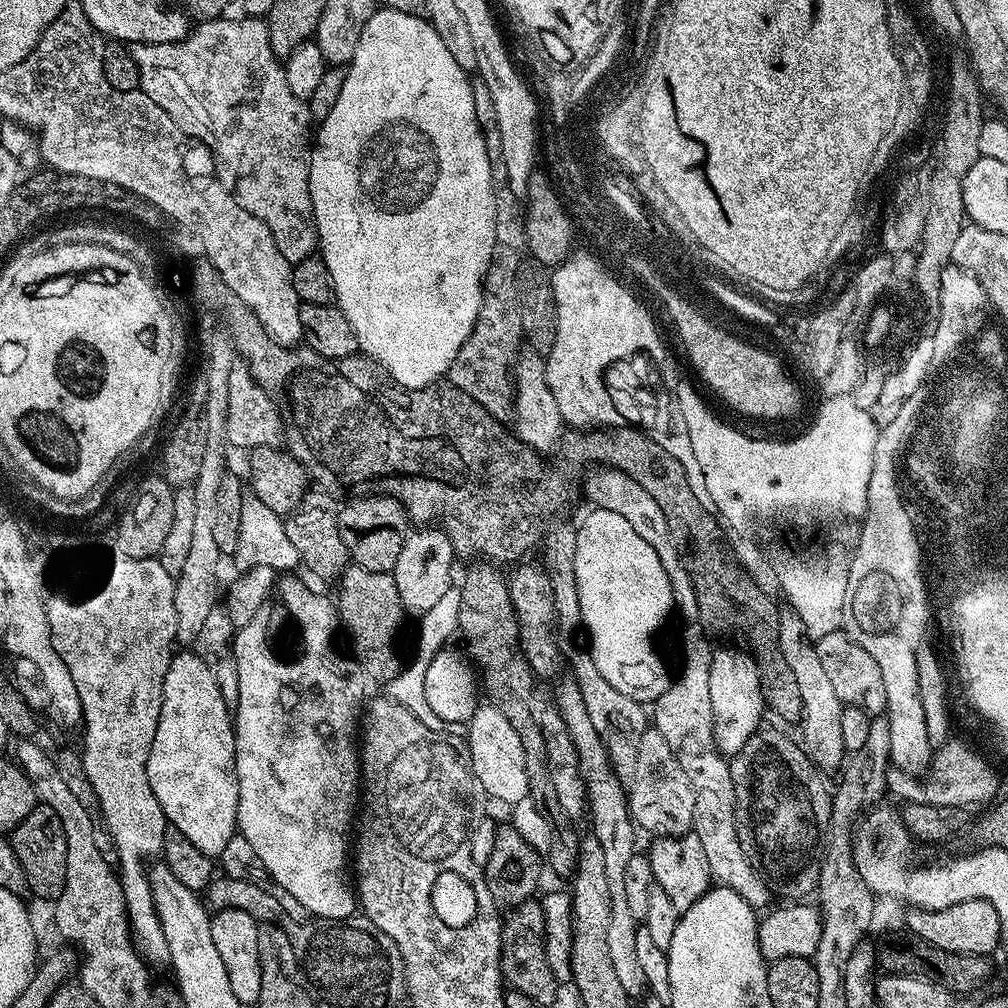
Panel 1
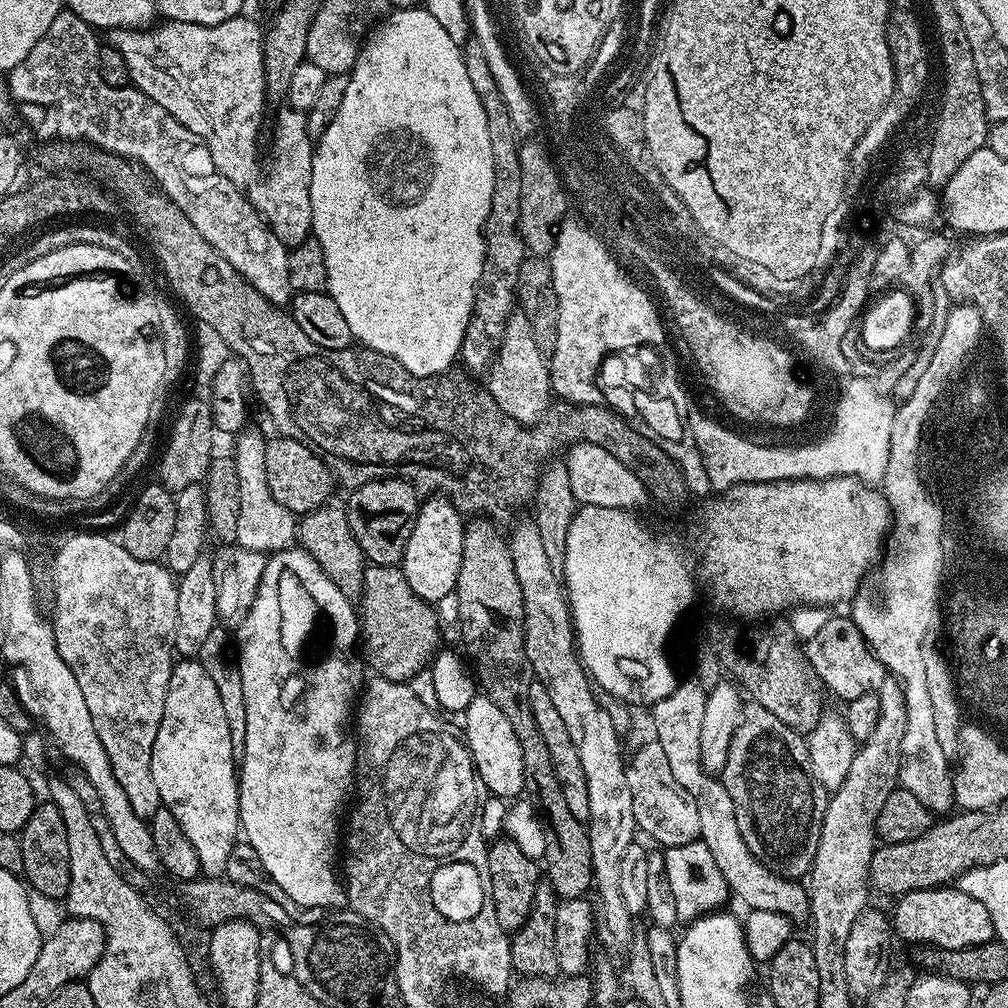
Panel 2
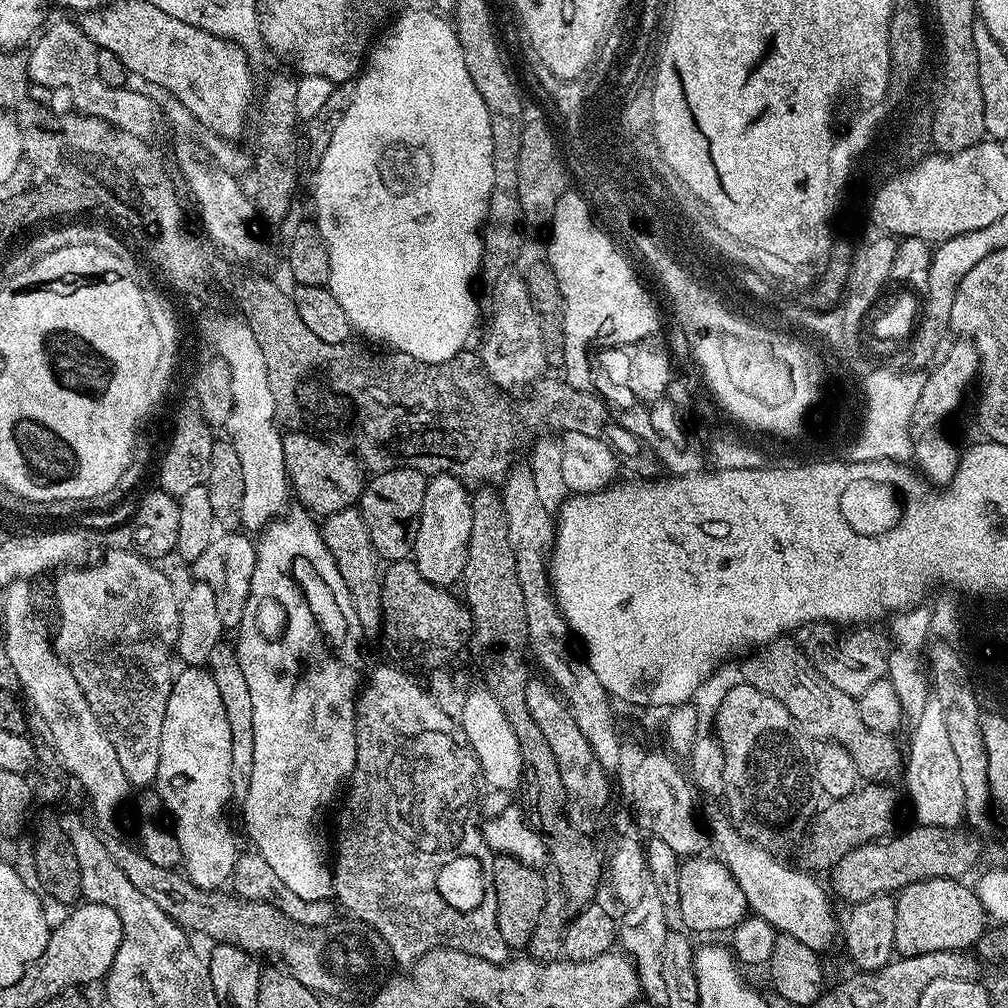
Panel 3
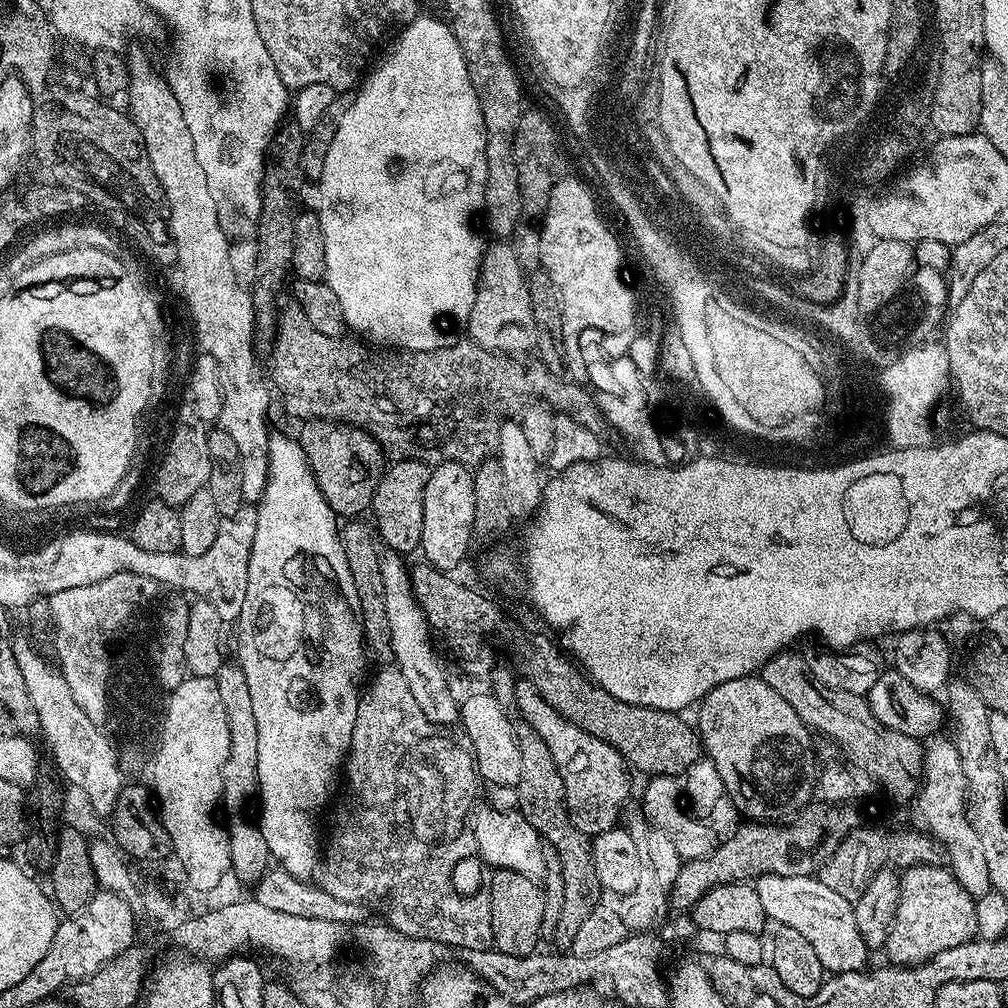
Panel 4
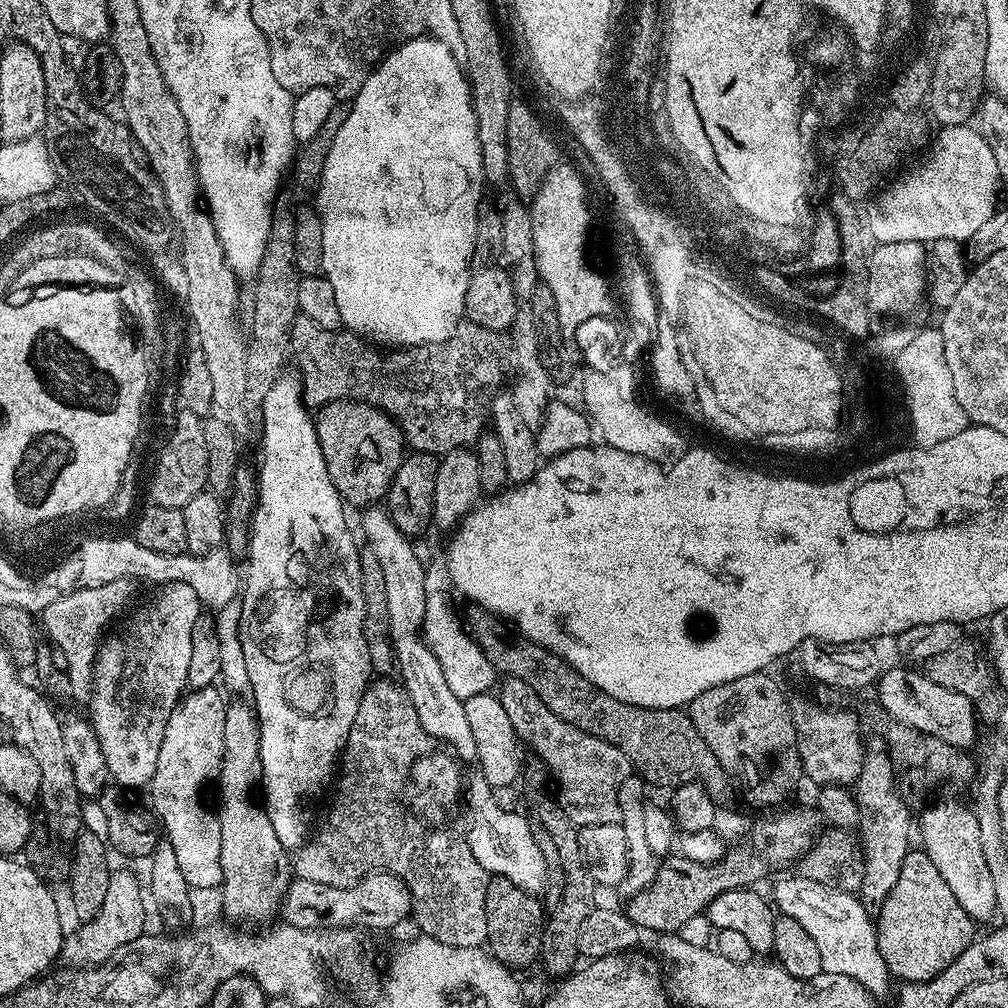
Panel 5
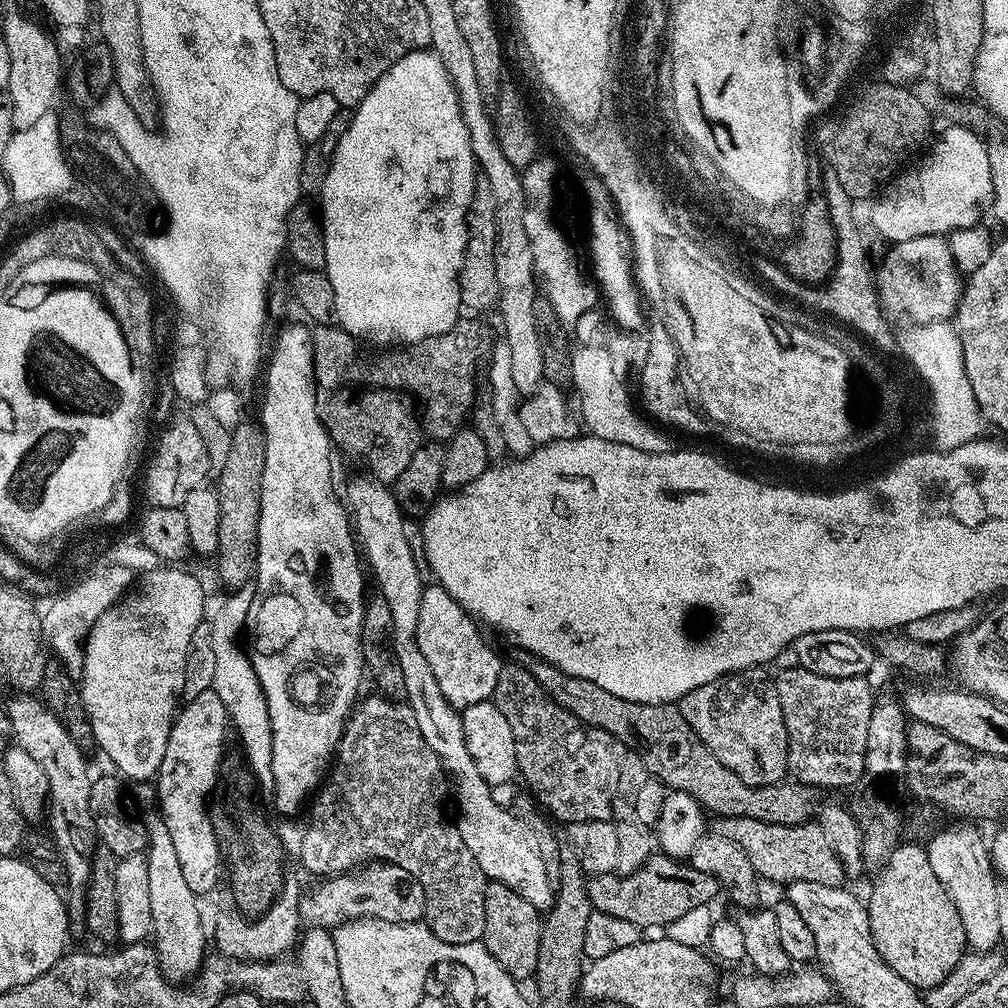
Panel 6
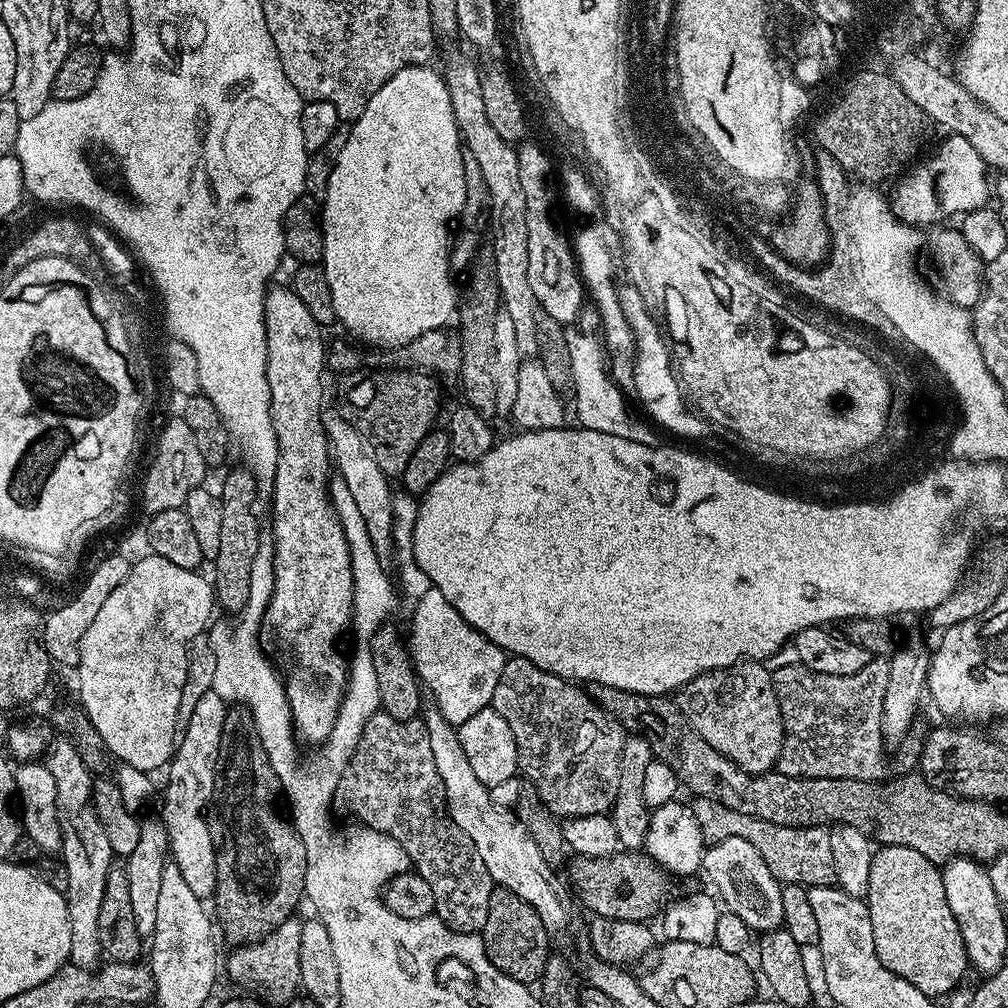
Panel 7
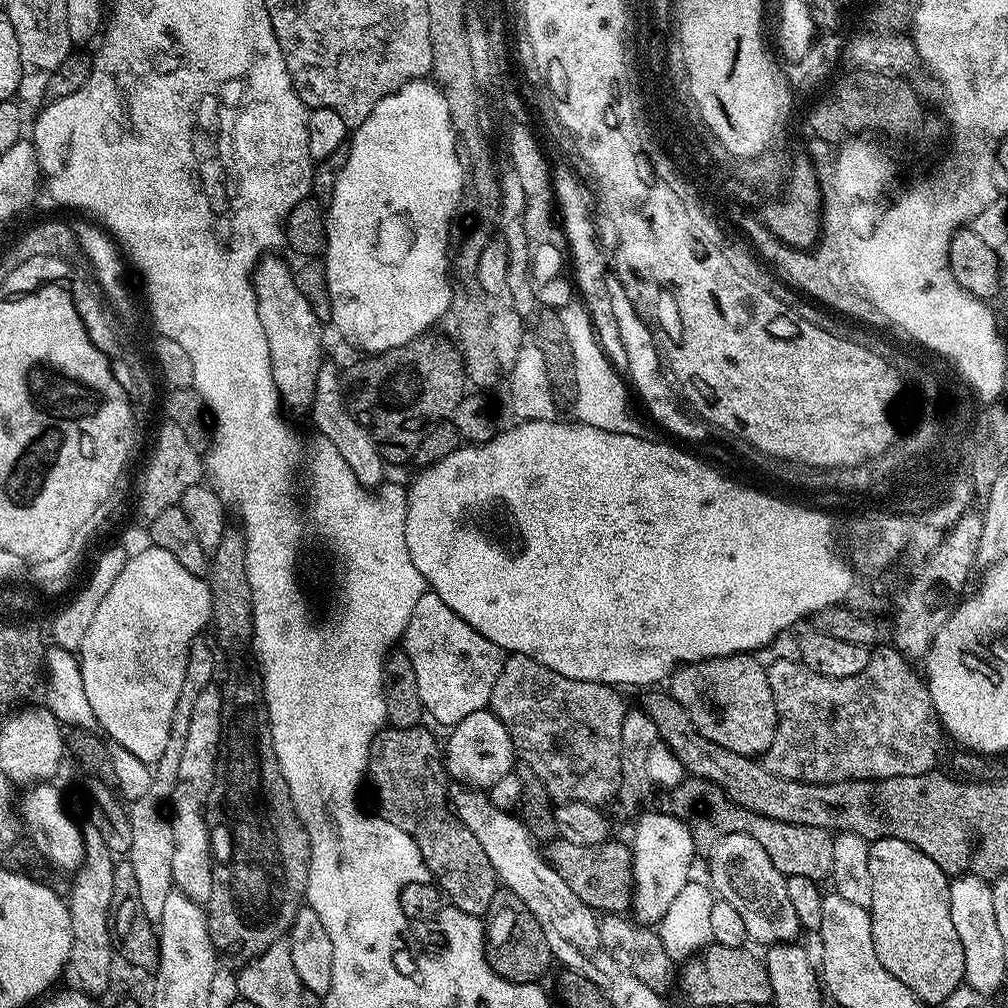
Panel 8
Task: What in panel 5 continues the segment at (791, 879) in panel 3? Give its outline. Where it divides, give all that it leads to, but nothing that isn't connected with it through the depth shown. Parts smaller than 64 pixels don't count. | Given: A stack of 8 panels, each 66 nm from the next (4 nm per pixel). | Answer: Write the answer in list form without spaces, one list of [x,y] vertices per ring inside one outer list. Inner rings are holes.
[[[799,874],[793,876],[793,880],[777,882],[774,904],[783,915],[799,922],[806,934],[818,942],[818,954],[822,954],[824,971],[846,974],[873,994],[886,991],[890,973],[878,950],[876,926],[870,912],[853,893],[830,890]]]

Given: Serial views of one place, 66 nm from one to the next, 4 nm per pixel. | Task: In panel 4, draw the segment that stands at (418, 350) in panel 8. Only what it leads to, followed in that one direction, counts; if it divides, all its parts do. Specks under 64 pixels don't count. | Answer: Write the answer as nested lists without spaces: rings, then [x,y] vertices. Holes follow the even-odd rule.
[[[309,420],[299,428],[300,445],[333,512],[340,518],[363,517],[371,509],[374,490],[386,467],[386,453],[380,443],[362,428],[334,420]]]

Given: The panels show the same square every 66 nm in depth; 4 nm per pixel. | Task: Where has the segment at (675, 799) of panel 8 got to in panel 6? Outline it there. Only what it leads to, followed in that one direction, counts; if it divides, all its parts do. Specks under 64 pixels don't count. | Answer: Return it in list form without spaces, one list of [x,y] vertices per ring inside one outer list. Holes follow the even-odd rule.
[[[721,816],[715,822],[717,823],[714,828],[715,835],[742,846],[761,881],[773,880],[781,886],[794,882],[818,882],[822,886],[835,888],[845,883],[844,864],[818,822],[767,824],[754,818],[737,816]]]

